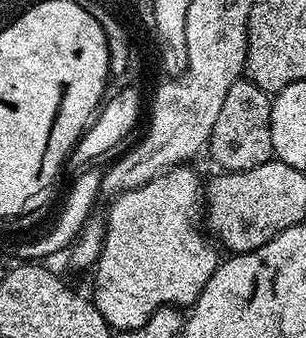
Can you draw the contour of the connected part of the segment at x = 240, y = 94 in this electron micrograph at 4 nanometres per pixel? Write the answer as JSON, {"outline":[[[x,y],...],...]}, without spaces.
{"outline":[[[240,79],[229,87],[225,103],[221,103],[221,115],[213,123],[209,153],[223,171],[252,169],[272,160],[271,147],[271,102],[272,98],[262,89],[246,79]]]}

